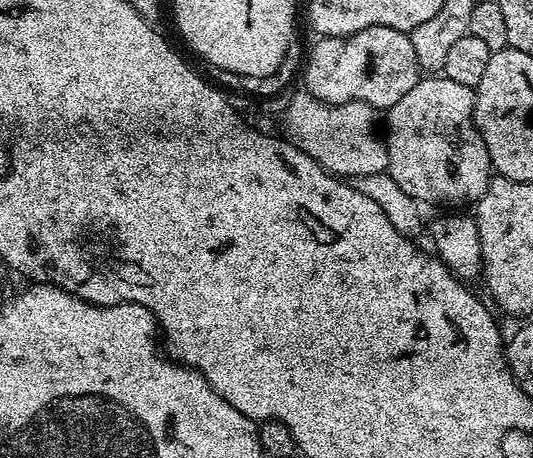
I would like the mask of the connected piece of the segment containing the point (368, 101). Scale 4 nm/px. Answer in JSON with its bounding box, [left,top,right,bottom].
[301,27,421,111]

